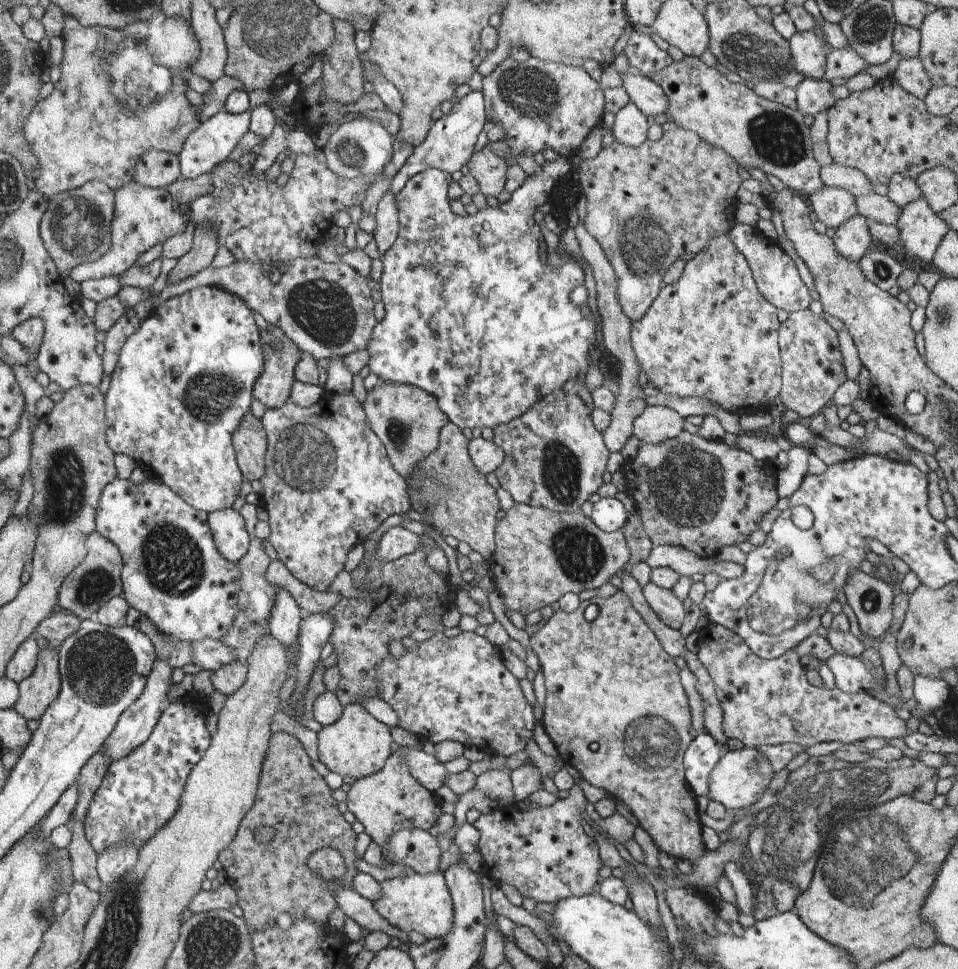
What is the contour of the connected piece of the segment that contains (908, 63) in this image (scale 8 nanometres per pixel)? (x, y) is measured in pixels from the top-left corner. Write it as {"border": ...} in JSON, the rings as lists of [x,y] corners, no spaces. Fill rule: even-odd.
{"border":[[[919,56],[902,59],[892,78],[907,94],[923,101],[932,88]]]}

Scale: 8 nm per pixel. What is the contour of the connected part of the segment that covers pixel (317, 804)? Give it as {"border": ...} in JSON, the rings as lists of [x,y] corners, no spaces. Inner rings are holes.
{"border":[[[276,732],[270,740],[270,751],[266,756],[265,768],[262,768],[261,784],[257,785],[256,803],[241,821],[240,830],[233,843],[222,852],[220,862],[225,871],[227,883],[237,895],[237,906],[244,911],[243,919],[256,931],[276,924],[276,918],[281,912],[291,915],[292,919],[311,919],[317,924],[328,927],[328,914],[336,908],[332,898],[332,890],[328,882],[310,869],[308,858],[321,849],[336,850],[348,865],[359,858],[355,853],[357,834],[338,811],[336,800],[330,795],[330,788],[323,777],[316,772],[311,764],[303,745],[290,732]],[[266,826],[274,830],[274,838],[266,844],[256,842],[256,830]]]}

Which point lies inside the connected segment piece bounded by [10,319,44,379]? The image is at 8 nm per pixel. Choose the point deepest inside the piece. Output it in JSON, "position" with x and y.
{"position":[29,335]}

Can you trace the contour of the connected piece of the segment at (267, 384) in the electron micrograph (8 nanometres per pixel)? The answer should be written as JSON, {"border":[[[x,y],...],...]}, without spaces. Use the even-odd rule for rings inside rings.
{"border":[[[273,325],[262,330],[262,349],[265,352],[265,372],[257,380],[254,398],[268,409],[278,409],[288,401],[294,382],[294,366],[304,353]]]}

